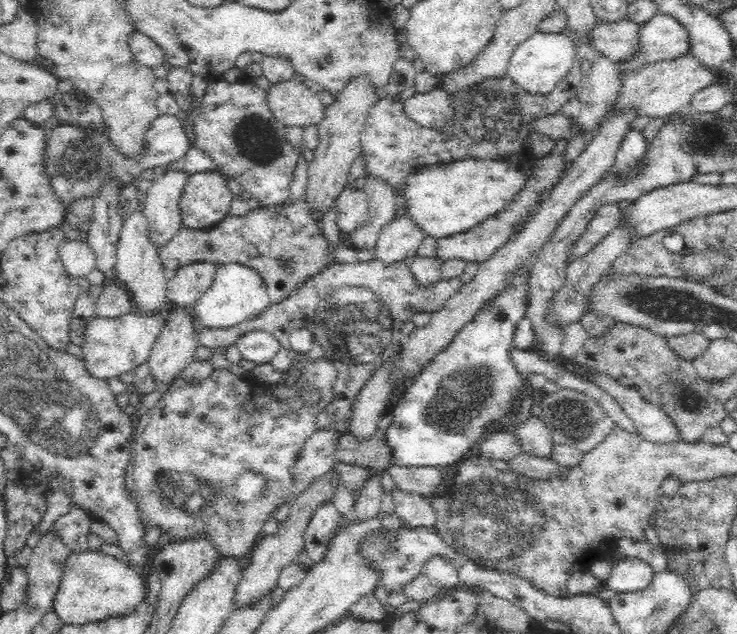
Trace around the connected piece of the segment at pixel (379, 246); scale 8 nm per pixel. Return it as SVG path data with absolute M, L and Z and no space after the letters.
M408 214L396 216L379 234L375 244L375 258L390 264L410 260L416 255L424 237L428 236Z

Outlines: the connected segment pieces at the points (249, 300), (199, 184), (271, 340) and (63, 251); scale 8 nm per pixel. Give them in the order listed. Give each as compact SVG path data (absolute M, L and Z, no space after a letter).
M228 263L217 267L210 288L189 308L197 324L206 328L230 328L258 316L272 303L262 277L248 265Z
M220 172L188 175L179 202L183 227L208 229L219 224L229 215L232 199L230 188Z
M263 330L243 334L236 340L235 345L244 360L250 360L257 365L270 363L281 349L279 340L273 334Z
M66 239L59 246L59 255L65 271L72 277L86 277L95 269L95 252L87 242Z

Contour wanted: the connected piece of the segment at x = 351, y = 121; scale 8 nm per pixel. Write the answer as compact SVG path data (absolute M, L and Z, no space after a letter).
M368 74L352 78L335 96L332 104L325 107L325 119L317 124L319 143L313 160L308 165L308 180L305 201L312 211L323 212L346 188L347 176L352 162L360 154L360 136L371 108L380 100L377 88L368 79Z

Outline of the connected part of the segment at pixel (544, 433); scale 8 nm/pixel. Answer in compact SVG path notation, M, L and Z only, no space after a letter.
M533 415L525 420L514 433L515 438L520 442L522 451L529 456L549 458L552 456L554 440L548 433L548 429L542 420Z

